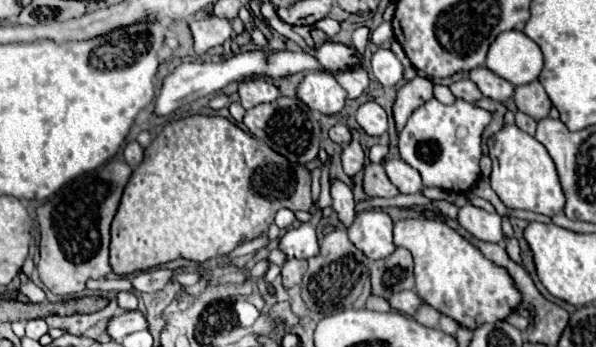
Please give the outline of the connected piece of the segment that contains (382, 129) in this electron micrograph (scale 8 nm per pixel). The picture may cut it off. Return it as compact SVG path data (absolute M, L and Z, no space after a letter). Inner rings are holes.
M374 101L364 103L364 105L358 109L356 121L360 123L360 127L362 127L368 135L374 135L374 137L386 133L386 129L388 129L386 111L384 111L378 103L374 103Z

